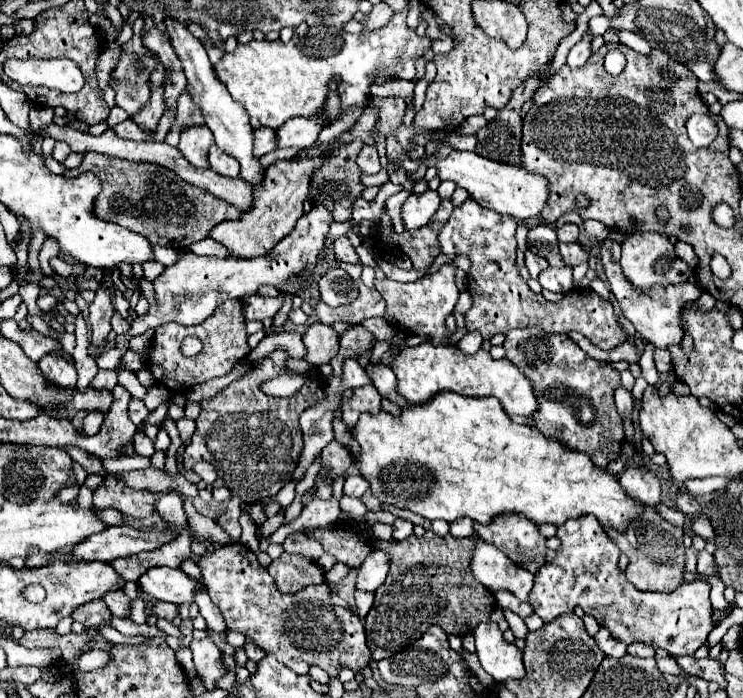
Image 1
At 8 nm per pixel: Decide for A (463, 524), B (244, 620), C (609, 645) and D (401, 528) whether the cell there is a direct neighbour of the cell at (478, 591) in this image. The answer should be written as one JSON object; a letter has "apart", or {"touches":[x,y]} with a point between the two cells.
{"A":{"touches":[460,536]},"B":{"touches":[365,640]},"C":"apart","D":{"touches":[401,540]}}

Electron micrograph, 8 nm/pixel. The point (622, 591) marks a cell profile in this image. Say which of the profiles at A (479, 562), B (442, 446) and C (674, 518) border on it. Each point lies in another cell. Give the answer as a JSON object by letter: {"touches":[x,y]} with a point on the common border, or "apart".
{"A":{"touches":[531,589]},"B":{"touches":[583,515]},"C":"apart"}

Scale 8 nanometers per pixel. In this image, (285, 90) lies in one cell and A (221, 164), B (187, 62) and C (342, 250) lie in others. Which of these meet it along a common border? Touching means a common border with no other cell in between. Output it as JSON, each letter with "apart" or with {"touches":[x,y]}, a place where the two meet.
{"A":"apart","B":{"touches":[232,97]},"C":"apart"}

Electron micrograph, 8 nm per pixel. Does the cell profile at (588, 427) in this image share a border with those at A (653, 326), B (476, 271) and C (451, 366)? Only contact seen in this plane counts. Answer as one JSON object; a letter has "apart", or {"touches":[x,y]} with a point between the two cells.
{"A":"apart","B":{"touches":[538,327]},"C":{"touches":[528,379]}}

